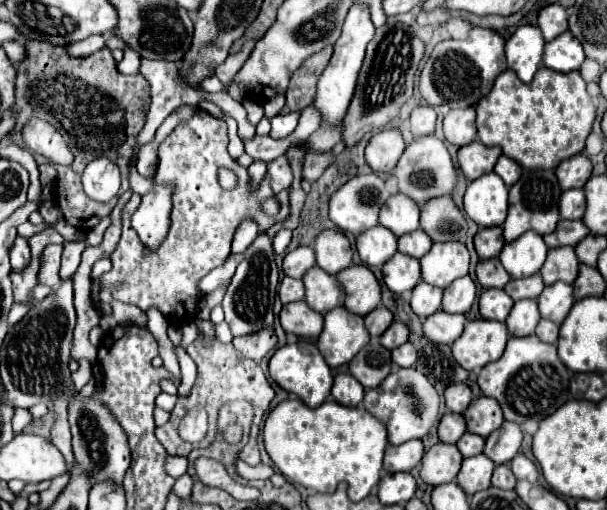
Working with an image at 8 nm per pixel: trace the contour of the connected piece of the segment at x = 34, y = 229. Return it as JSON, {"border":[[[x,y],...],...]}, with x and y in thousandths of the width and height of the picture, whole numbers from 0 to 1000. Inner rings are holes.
{"border":[[[48,433],[30,443],[30,461],[36,465],[43,465],[44,469],[54,463],[59,457],[64,457],[77,447],[84,445],[84,441],[76,439],[74,435],[64,441],[56,441]]]}

